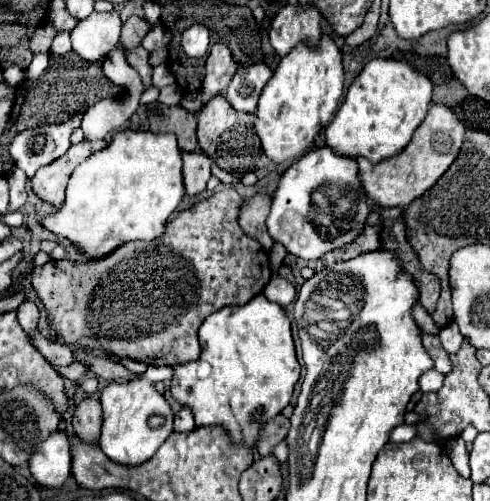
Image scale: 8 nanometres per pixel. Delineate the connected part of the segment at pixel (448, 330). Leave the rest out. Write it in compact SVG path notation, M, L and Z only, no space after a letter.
M454 322L450 326L446 326L446 328L442 328L438 336L440 336L440 342L442 342L442 346L444 346L444 350L448 354L458 352L460 350L460 344L464 340L464 336L460 334L460 330L458 330L458 326Z

